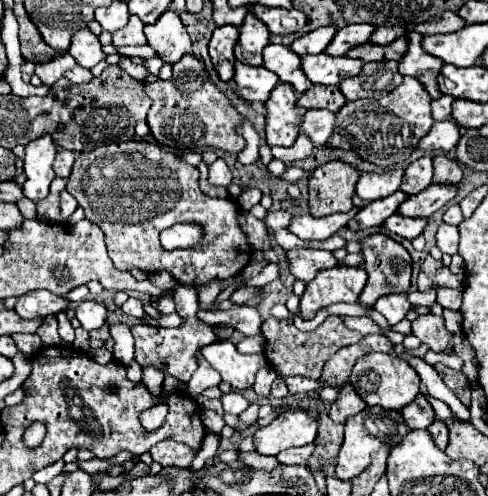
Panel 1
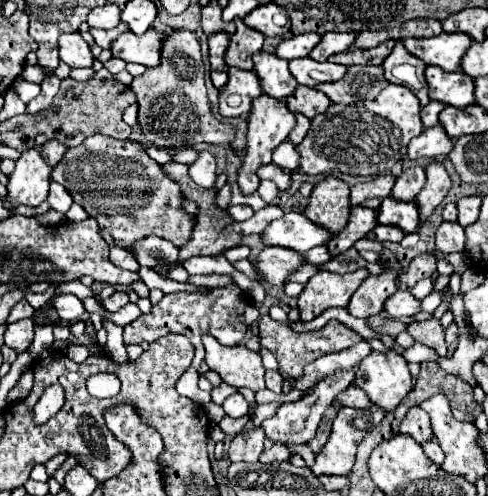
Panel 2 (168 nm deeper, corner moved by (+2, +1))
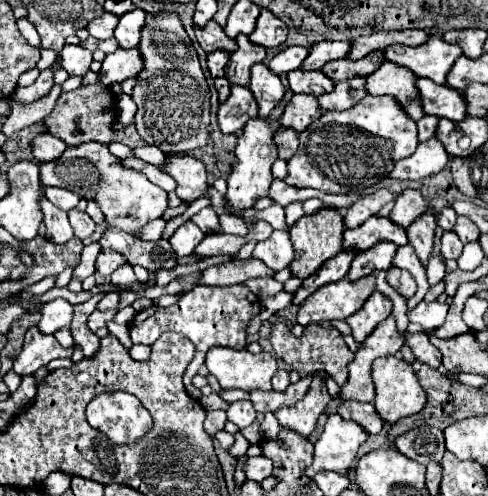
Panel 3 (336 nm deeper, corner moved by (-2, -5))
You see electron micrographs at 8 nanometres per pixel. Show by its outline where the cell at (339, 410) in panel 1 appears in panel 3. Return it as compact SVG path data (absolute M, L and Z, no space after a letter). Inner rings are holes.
M342 401L338 407L338 413L344 419L352 419L356 423L360 423L368 433L376 435L380 433L384 421L378 417L376 409L372 403L358 403L358 401Z

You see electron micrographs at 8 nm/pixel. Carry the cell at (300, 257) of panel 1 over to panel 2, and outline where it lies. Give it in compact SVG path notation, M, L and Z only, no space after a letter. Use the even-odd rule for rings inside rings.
M278 247L262 249L256 257L256 263L252 263L258 277L276 287L280 287L284 279L302 265L304 261L300 253L292 253L290 249L278 249Z

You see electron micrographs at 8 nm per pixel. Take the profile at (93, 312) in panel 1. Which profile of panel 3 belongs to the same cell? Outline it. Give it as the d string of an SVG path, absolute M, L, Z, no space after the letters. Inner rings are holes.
M54 299L50 303L44 303L42 319L36 325L42 333L54 333L62 327L70 327L74 319L74 307L66 299Z

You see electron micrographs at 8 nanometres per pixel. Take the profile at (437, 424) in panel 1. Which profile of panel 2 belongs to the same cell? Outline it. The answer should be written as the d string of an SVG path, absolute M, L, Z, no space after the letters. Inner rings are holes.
M428 441L428 445L422 445L422 449L424 449L424 453L428 455L430 461L434 461L436 465L442 465L444 453L442 453L442 449L440 449L440 445L436 441Z

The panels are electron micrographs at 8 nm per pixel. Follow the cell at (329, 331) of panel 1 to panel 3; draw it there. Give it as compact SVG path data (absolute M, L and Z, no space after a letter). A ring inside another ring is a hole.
M272 323L270 325L270 343L274 349L274 355L278 359L282 359L288 369L298 371L300 377L306 377L308 373L316 373L316 371L324 371L328 373L338 385L346 383L348 377L348 369L346 365L354 359L354 353L348 349L348 345L344 343L344 337L338 329L330 327L330 325L320 325L320 323L312 323L304 329L302 337L294 337L292 331L288 329L288 325L284 323Z

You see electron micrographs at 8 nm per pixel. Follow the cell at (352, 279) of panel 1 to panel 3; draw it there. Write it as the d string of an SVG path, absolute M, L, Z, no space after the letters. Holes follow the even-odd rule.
M374 275L360 277L356 281L342 279L336 283L328 283L314 291L298 311L298 323L322 323L332 319L346 319L356 313L368 295L374 291Z

